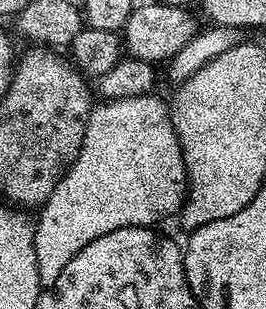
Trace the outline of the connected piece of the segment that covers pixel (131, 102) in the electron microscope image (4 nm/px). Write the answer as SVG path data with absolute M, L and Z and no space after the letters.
M151 92L127 98L102 100L91 109L88 124L84 132L84 144L80 144L80 152L76 160L68 168L68 172L52 188L52 196L41 206L34 228L36 244L36 268L40 272L43 287L56 284L56 276L64 272L64 264L84 248L84 244L92 244L99 236L108 232L116 232L116 228L129 226L157 227L157 222L179 213L186 201L188 183L186 181L186 165L180 148L180 140L176 136L176 128L170 119L170 106Z

